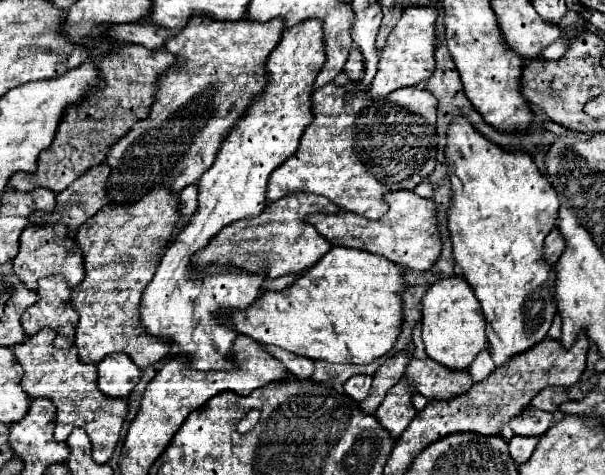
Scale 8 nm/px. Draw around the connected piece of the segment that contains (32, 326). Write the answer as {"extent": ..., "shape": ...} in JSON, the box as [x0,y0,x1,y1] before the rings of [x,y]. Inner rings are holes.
{"extent":[21,275,77,339],"shape":[[[53,275],[38,281],[39,303],[29,307],[21,325],[23,331],[31,337],[43,327],[51,327],[63,333],[67,339],[73,339],[77,327],[77,313],[71,305],[71,287],[65,283],[63,275]]]}

